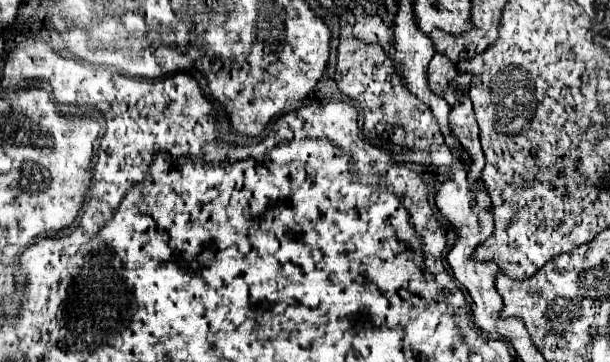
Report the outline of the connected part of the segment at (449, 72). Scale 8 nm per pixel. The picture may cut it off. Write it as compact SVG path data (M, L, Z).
M440 52L434 54L434 58L430 62L430 70L428 70L428 82L430 82L432 92L446 98L450 106L454 106L458 102L454 80L460 78L460 74L470 74L470 72L460 72L456 68L456 64L450 62L448 56L444 56Z

